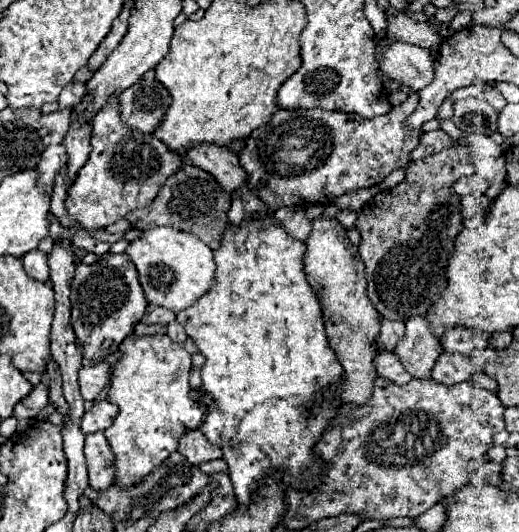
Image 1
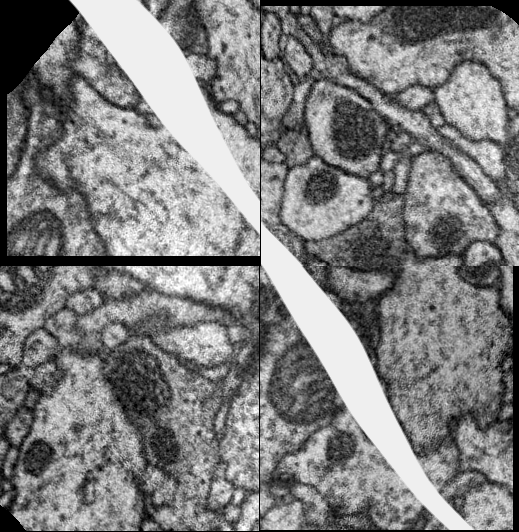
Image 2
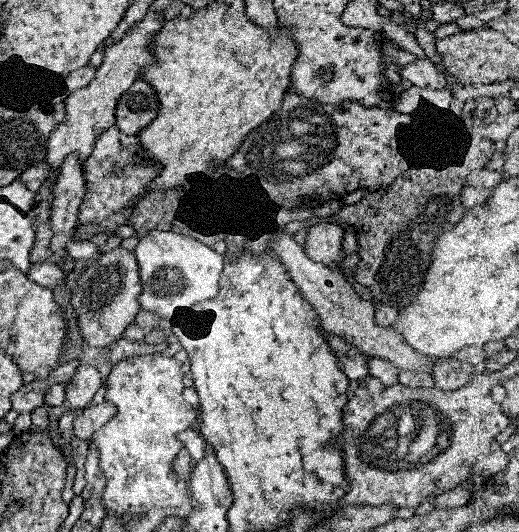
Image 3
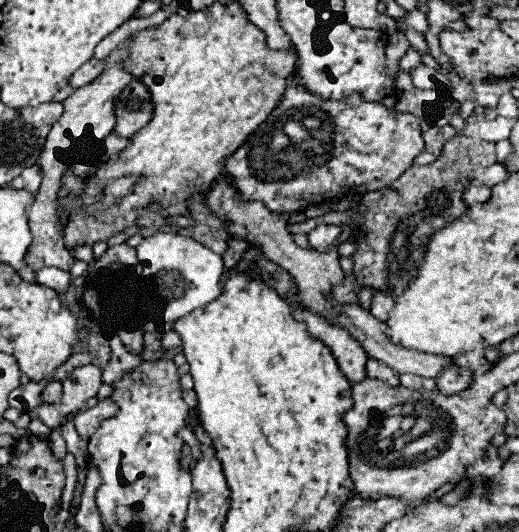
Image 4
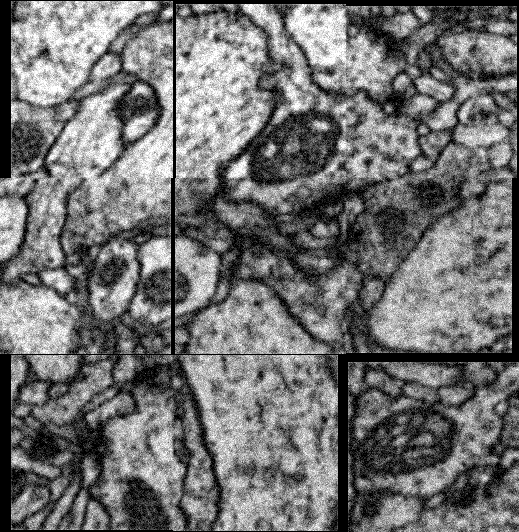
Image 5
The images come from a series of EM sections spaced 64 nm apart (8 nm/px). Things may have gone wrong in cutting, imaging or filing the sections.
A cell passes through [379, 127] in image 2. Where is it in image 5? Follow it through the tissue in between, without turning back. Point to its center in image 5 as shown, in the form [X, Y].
[112, 284]

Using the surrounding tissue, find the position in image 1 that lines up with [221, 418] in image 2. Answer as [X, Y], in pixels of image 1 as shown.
[377, 188]

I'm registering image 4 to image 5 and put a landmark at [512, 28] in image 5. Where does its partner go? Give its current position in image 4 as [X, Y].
[515, 23]

